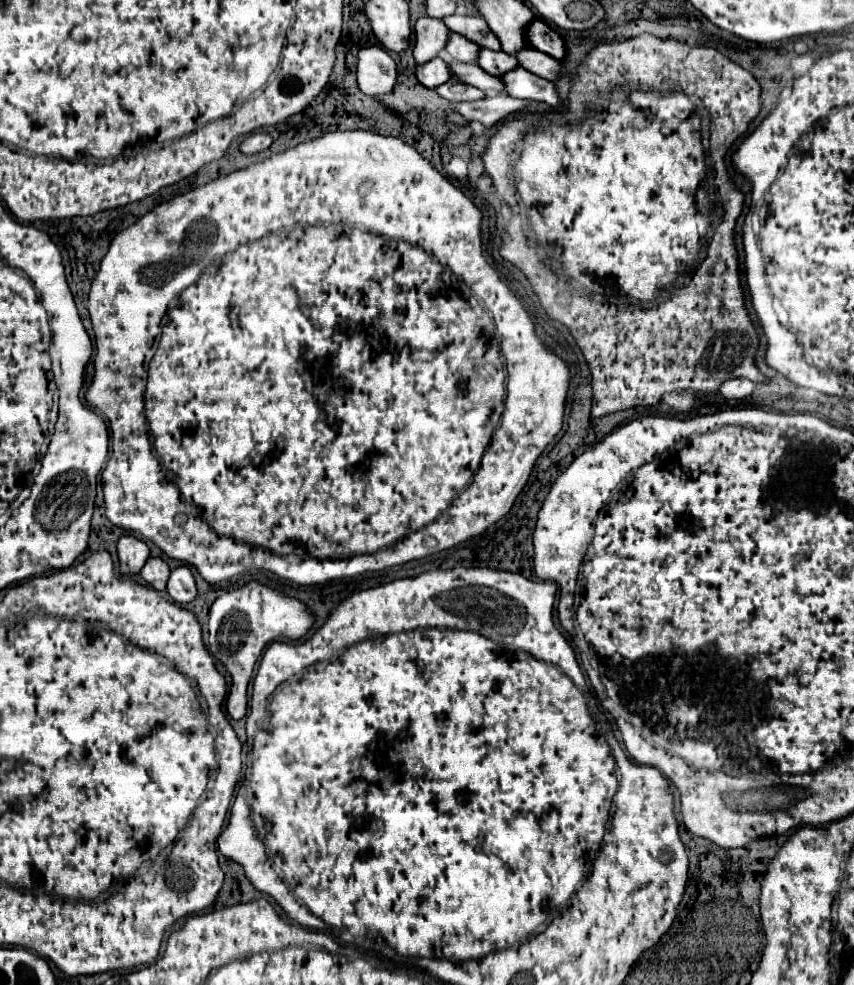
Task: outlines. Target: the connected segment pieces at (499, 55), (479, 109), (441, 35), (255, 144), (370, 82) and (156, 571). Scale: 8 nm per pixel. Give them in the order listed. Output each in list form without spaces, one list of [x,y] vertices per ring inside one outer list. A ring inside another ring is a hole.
[[[481,50],[481,60],[479,60],[477,64],[479,64],[481,68],[485,68],[485,72],[489,72],[489,74],[493,74],[493,76],[505,76],[507,72],[519,68],[517,58],[505,54],[503,50],[501,50],[501,52]]]
[[[507,94],[489,96],[489,98],[483,98],[483,100],[477,100],[477,102],[455,104],[457,112],[461,112],[469,122],[477,120],[487,128],[491,128],[497,122],[501,122],[503,118],[523,110],[525,106],[529,106],[527,100],[517,100],[513,96],[507,96]]]
[[[423,16],[415,24],[415,46],[413,46],[413,56],[417,64],[427,64],[439,52],[447,46],[449,40],[449,28],[437,20]]]
[[[251,134],[251,136],[247,136],[243,142],[241,142],[241,146],[239,146],[239,150],[243,152],[243,154],[257,154],[257,152],[261,152],[261,150],[265,150],[265,148],[269,148],[271,146],[271,136],[269,134]]]
[[[367,46],[359,50],[357,62],[359,88],[367,96],[391,94],[397,82],[397,64],[381,46]]]
[[[149,558],[147,564],[141,570],[141,578],[147,584],[151,584],[155,590],[159,590],[159,592],[167,590],[169,574],[171,574],[171,570],[169,570],[169,566],[161,558]]]

